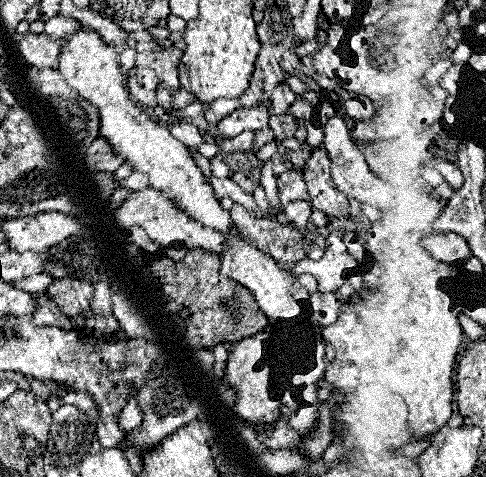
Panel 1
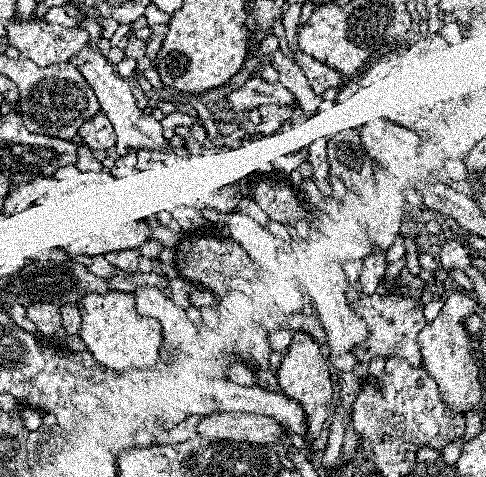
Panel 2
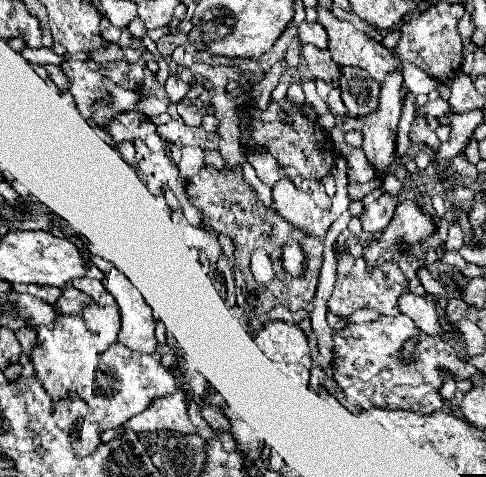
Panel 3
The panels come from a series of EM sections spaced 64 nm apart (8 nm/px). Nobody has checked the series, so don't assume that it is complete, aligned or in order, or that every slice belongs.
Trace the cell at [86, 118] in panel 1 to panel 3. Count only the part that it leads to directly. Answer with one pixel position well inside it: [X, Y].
[97, 97]

